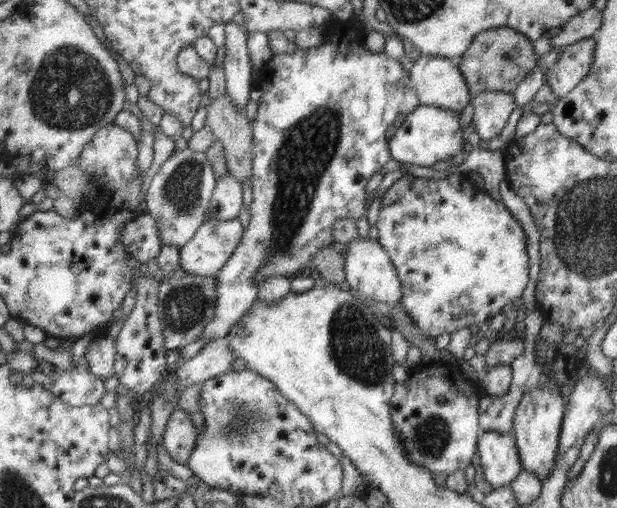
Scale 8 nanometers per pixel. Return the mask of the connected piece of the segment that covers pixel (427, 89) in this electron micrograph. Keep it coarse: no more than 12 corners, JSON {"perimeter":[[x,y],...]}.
{"perimeter":[[421,53],[407,82],[421,105],[460,113],[471,93],[456,60]]}

